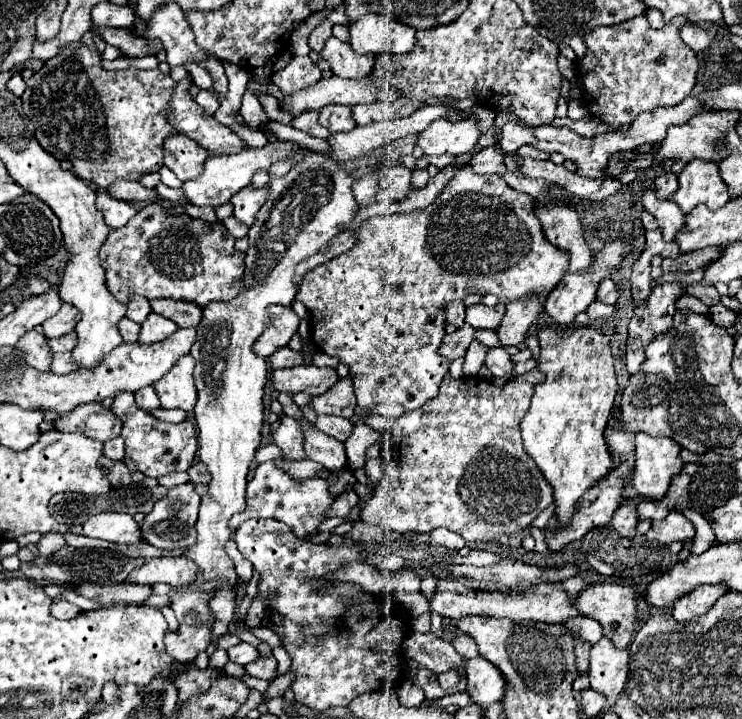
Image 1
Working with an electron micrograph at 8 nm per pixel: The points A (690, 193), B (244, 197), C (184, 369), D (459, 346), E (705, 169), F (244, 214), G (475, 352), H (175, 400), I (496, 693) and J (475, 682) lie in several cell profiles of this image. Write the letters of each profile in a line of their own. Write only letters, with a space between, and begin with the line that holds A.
A E
B F
C H
D
G
I J

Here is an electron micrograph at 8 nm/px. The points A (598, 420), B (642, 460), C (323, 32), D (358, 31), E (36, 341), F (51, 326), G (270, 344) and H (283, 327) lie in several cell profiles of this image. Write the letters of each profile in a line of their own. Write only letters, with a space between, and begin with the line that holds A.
A
B
C
D
E
F
G H

